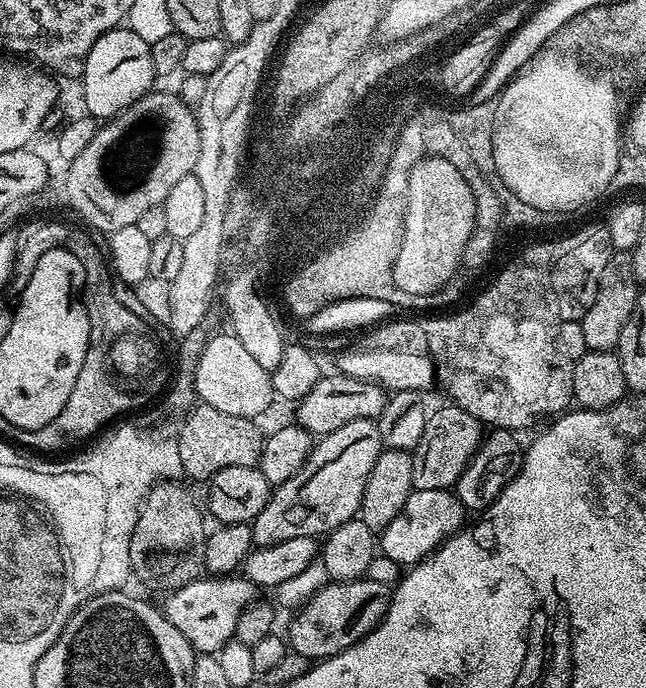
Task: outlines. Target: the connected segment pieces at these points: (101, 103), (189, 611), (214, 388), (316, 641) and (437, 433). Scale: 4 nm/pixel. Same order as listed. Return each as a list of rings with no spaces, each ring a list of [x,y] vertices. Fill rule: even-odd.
[[[126,26],[112,28],[94,46],[84,63],[84,108],[87,115],[100,122],[107,122],[113,116],[120,115],[134,102],[142,99],[146,93],[153,91],[158,77],[152,61],[152,45]]]
[[[243,575],[231,578],[201,578],[182,586],[177,592],[167,593],[162,611],[180,633],[200,654],[216,654],[227,646],[235,634],[239,616],[254,604],[258,589]]]
[[[230,332],[209,337],[203,351],[197,357],[192,381],[197,397],[216,410],[223,409],[225,414],[260,418],[276,398],[271,373],[260,366],[247,353],[246,346]]]
[[[367,578],[338,580],[325,584],[322,590],[318,590],[318,594],[314,594],[310,598],[310,602],[306,602],[303,608],[293,615],[296,617],[293,618],[292,625],[288,628],[288,636],[286,635],[291,651],[302,654],[310,662],[319,662],[354,646],[363,636],[370,634],[380,625],[392,601],[392,594],[393,589],[389,585]]]
[[[455,406],[447,407],[440,408],[437,412],[436,409],[429,411],[426,430],[422,430],[422,438],[418,438],[416,447],[411,451],[414,470],[412,486],[415,490],[451,489],[480,448],[482,439],[480,421],[466,414],[466,410]]]

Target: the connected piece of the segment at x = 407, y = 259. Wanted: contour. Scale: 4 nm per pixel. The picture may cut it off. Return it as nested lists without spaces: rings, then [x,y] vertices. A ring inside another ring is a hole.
[[[432,156],[427,163],[419,164],[406,191],[404,230],[408,236],[396,270],[406,292],[415,298],[428,298],[441,281],[451,285],[475,228],[476,202],[462,174],[443,157]]]

